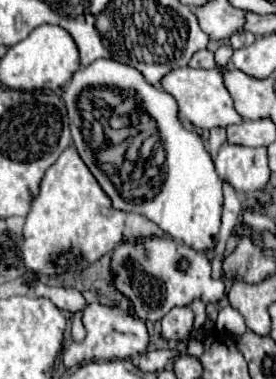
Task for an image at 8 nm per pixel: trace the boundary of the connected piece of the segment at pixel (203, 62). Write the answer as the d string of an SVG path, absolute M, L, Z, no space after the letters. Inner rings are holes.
M200 49L194 53L190 67L200 67L200 69L214 69L216 61L214 61L214 53L208 49Z

